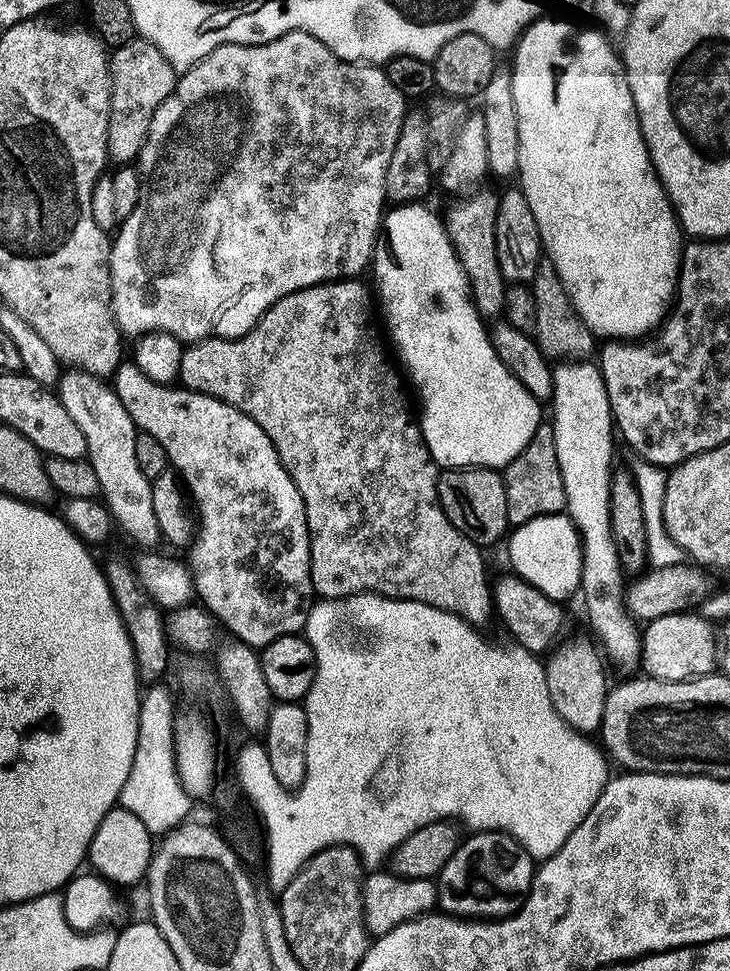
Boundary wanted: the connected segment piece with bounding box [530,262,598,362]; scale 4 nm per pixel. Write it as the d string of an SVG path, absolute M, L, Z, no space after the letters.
M541 262L536 265L536 279L531 281L530 287L534 294L534 302L538 306L538 326L534 333L537 346L542 354L552 362L584 362L597 347L597 337L592 335L586 322L578 314L578 310L572 305L570 294L558 278L558 270L550 262Z

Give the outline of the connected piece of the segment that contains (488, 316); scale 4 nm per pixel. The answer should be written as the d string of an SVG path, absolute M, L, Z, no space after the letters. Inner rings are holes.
M481 190L472 193L471 196L453 199L451 201L453 204L449 206L448 213L443 213L442 219L456 257L468 276L476 311L485 321L492 322L504 311L509 285L500 269L496 245L496 219L500 210L501 197L488 191Z

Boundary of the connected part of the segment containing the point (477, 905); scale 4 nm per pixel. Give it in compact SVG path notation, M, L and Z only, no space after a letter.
M472 832L469 837L469 840L455 845L454 851L438 870L436 898L439 907L452 909L461 918L495 920L512 915L518 907L517 901L512 899L523 897L532 886L532 857L505 832Z

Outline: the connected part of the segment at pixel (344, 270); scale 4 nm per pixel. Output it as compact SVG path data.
M287 32L265 44L223 44L206 54L204 60L199 60L177 79L174 90L158 110L154 110L148 137L138 157L142 177L140 201L129 216L123 217L111 241L112 315L121 333L139 338L148 332L165 332L181 342L207 340L213 336L232 340L250 331L266 310L286 298L286 294L313 288L315 284L359 277L360 271L373 263L378 247L376 235L381 235L386 215L384 204L388 200L390 154L394 154L394 142L398 142L405 111L406 98L392 85L383 67L338 58L334 50L305 32Z

